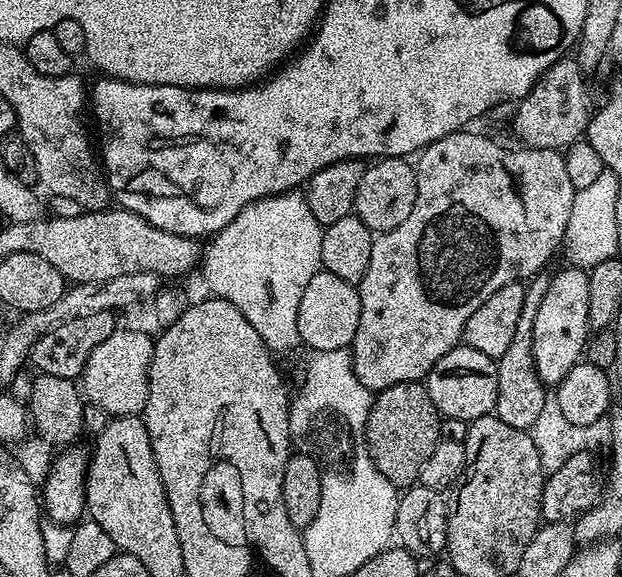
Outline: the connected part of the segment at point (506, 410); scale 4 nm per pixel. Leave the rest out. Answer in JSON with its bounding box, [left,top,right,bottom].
[494,274,549,430]

